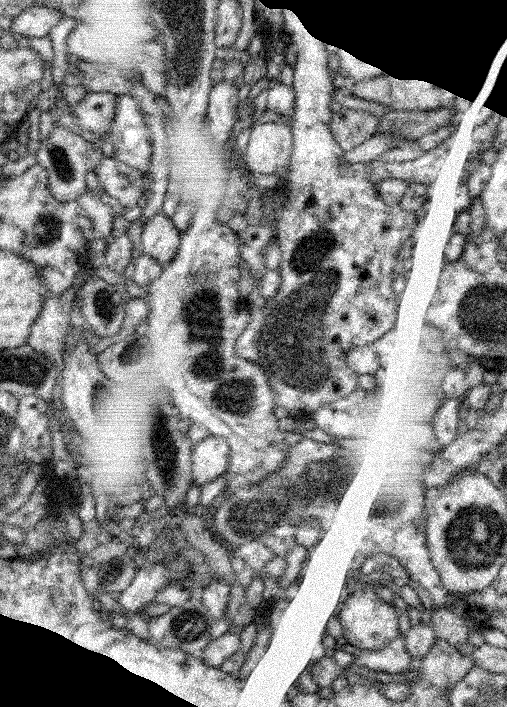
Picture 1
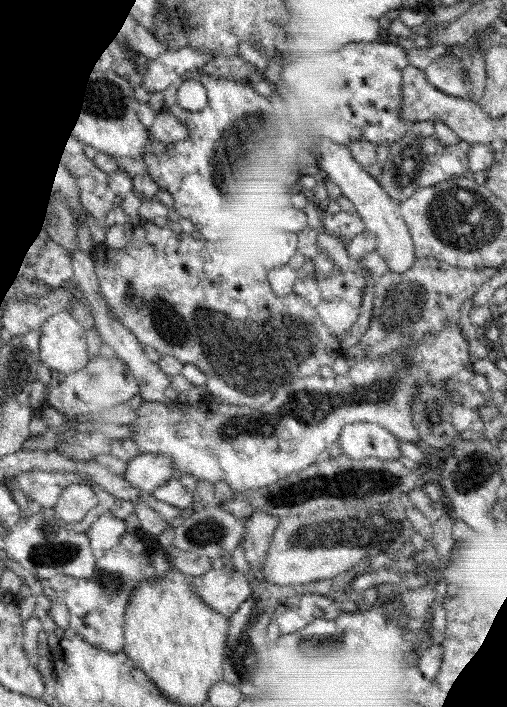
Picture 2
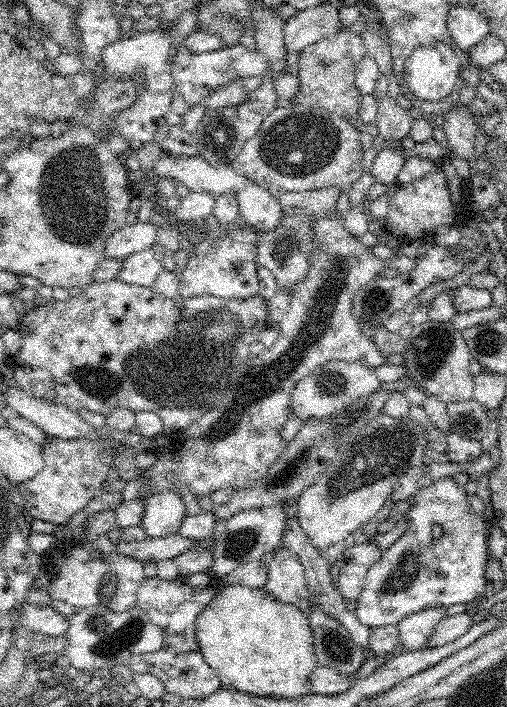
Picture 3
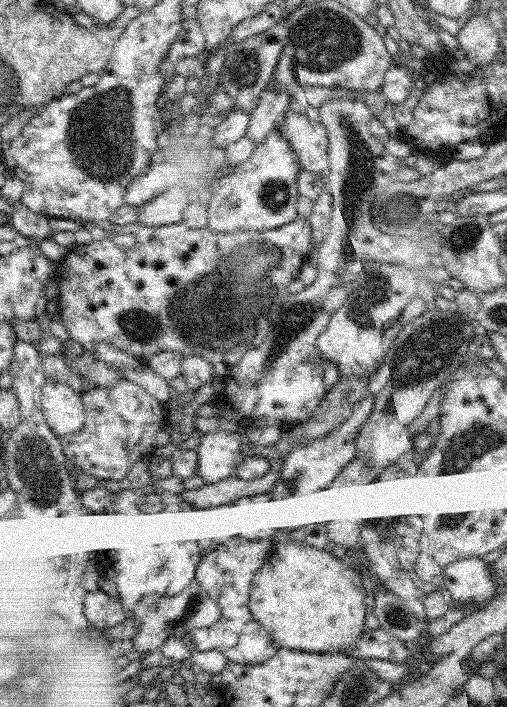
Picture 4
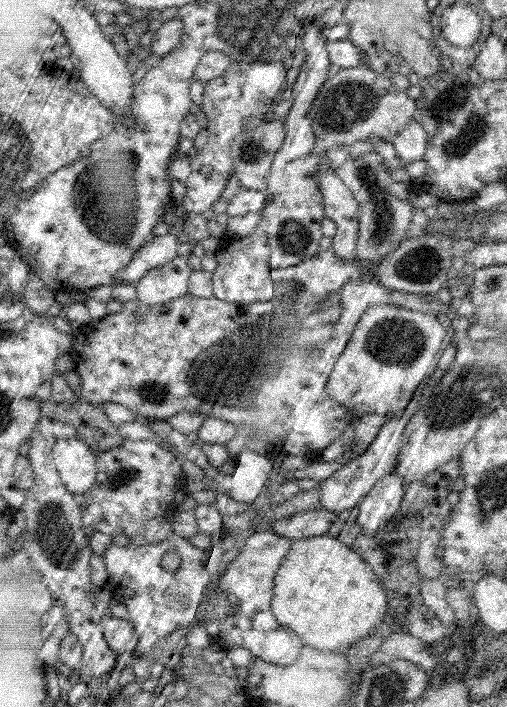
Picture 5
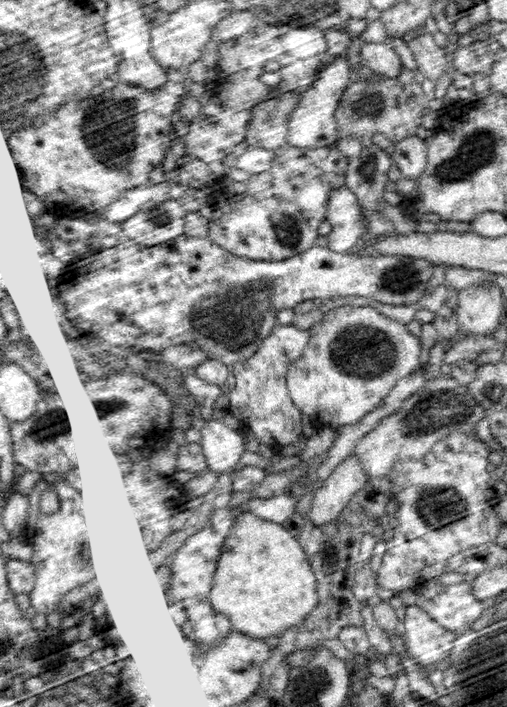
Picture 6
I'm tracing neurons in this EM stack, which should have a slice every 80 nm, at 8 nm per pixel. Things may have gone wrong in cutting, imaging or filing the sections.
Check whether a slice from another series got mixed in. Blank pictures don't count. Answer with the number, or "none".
none

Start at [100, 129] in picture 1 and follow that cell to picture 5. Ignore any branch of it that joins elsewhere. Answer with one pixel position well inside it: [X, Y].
[121, 635]

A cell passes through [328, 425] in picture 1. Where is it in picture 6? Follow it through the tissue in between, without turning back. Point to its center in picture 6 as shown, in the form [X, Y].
[277, 216]

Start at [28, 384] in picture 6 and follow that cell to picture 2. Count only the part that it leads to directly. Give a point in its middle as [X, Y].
[63, 346]

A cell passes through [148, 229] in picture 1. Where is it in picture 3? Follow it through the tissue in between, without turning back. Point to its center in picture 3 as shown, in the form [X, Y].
[163, 514]

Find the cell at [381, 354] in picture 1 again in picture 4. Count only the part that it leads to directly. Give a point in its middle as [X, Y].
[168, 208]

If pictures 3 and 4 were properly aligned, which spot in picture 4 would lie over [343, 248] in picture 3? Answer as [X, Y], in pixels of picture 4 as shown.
[369, 151]

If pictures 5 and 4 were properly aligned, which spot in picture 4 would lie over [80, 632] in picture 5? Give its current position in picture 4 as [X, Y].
[63, 605]

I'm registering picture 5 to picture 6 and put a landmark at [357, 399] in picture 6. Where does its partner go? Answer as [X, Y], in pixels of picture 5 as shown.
[398, 388]

